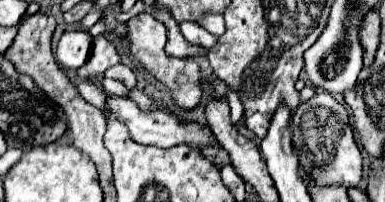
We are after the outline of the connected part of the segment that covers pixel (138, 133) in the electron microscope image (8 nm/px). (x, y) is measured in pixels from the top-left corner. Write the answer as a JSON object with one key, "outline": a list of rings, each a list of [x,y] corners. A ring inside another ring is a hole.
{"outline":[[[109,96],[107,102],[105,102],[103,112],[109,112],[111,116],[117,116],[127,126],[131,138],[135,142],[139,142],[139,144],[153,144],[153,146],[161,146],[161,148],[187,144],[187,146],[193,146],[195,150],[205,150],[205,148],[209,148],[209,146],[213,146],[217,142],[215,134],[209,127],[205,127],[199,122],[183,122],[177,116],[173,116],[169,112],[163,112],[163,110],[143,114],[137,108],[137,104],[133,100],[129,100],[129,98],[125,98],[125,96]]]}

